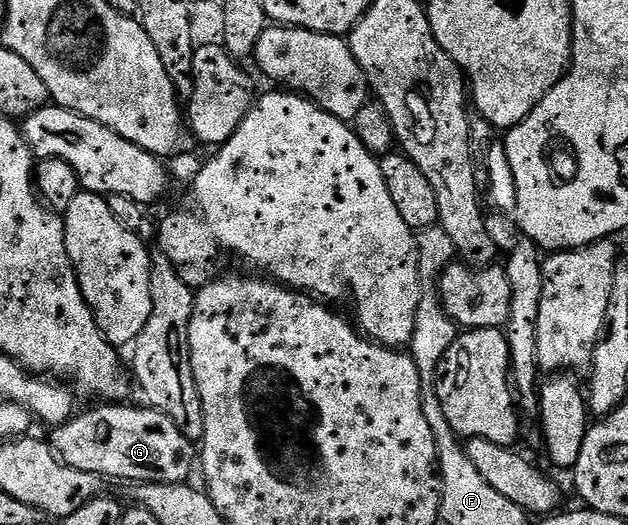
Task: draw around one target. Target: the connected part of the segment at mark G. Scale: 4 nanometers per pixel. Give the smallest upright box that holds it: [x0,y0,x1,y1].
[48,403,196,485]

